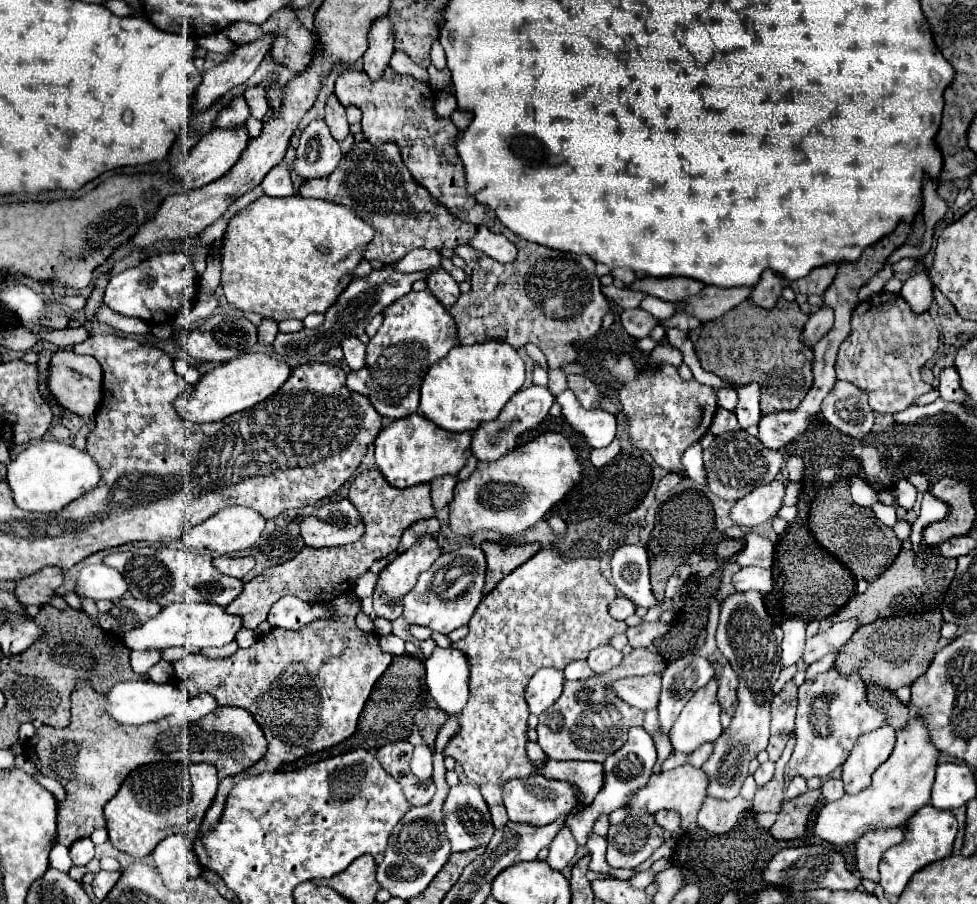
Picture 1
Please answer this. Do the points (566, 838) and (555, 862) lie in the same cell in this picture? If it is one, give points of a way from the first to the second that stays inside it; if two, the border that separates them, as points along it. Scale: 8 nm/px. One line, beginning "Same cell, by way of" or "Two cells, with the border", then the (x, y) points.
Same cell, by way of (555, 850)

